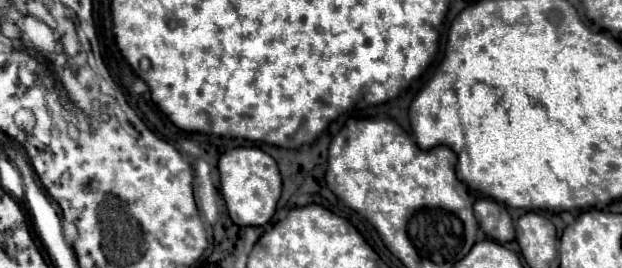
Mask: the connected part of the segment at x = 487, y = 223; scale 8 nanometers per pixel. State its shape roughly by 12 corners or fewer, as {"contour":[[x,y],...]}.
{"contour":[[492,199],[474,203],[480,229],[506,243],[514,239],[512,217]]}

